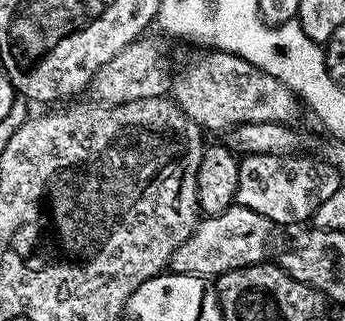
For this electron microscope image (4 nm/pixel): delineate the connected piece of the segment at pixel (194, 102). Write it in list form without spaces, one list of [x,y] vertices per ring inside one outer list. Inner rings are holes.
[[[207,51],[188,73],[174,78],[173,100],[200,129],[222,134],[245,123],[294,122],[301,110],[301,101],[285,83],[267,75],[243,58],[229,53]],[[175,93],[175,94],[174,94]],[[223,129],[223,130],[222,130]]]

